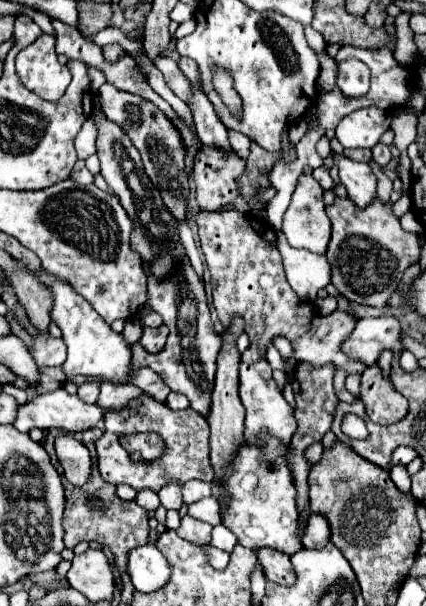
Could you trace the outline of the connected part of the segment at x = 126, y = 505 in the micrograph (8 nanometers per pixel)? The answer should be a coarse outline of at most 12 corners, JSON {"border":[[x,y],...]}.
{"border":[[99,428],[73,434],[93,470],[75,488],[63,476],[65,546],[99,542],[121,572],[147,544],[149,512],[121,500],[97,470]]}

